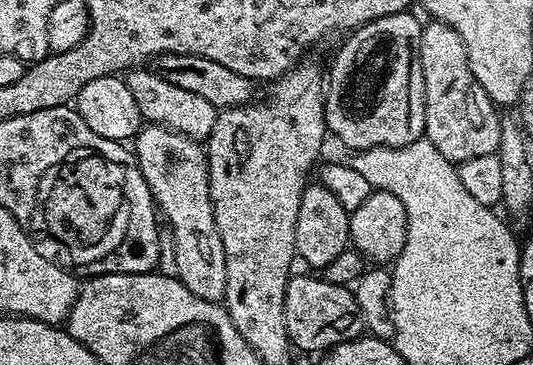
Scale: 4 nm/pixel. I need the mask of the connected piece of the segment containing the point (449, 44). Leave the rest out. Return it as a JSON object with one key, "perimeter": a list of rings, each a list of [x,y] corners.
{"perimeter":[[[430,21],[423,26],[422,36],[420,37],[420,65],[422,66],[422,76],[424,77],[424,93],[426,94],[426,133],[425,138],[432,141],[432,145],[436,145],[436,149],[440,149],[440,153],[444,153],[444,157],[448,157],[448,161],[452,164],[460,164],[464,161],[470,161],[472,157],[484,157],[485,155],[495,154],[500,145],[500,118],[499,108],[488,97],[488,93],[484,93],[484,89],[476,81],[476,77],[472,77],[472,69],[468,65],[468,53],[464,49],[464,41],[460,41],[460,33],[456,33],[456,29],[452,29],[448,25],[437,21]]]}

